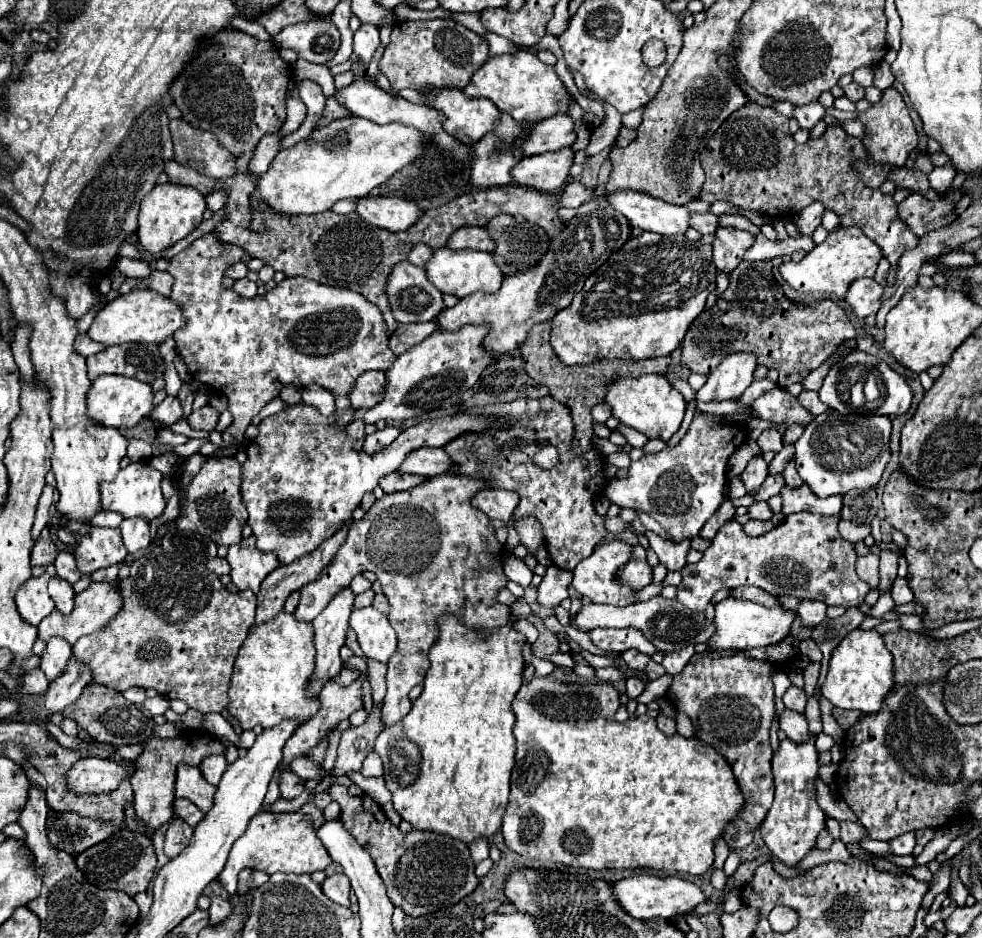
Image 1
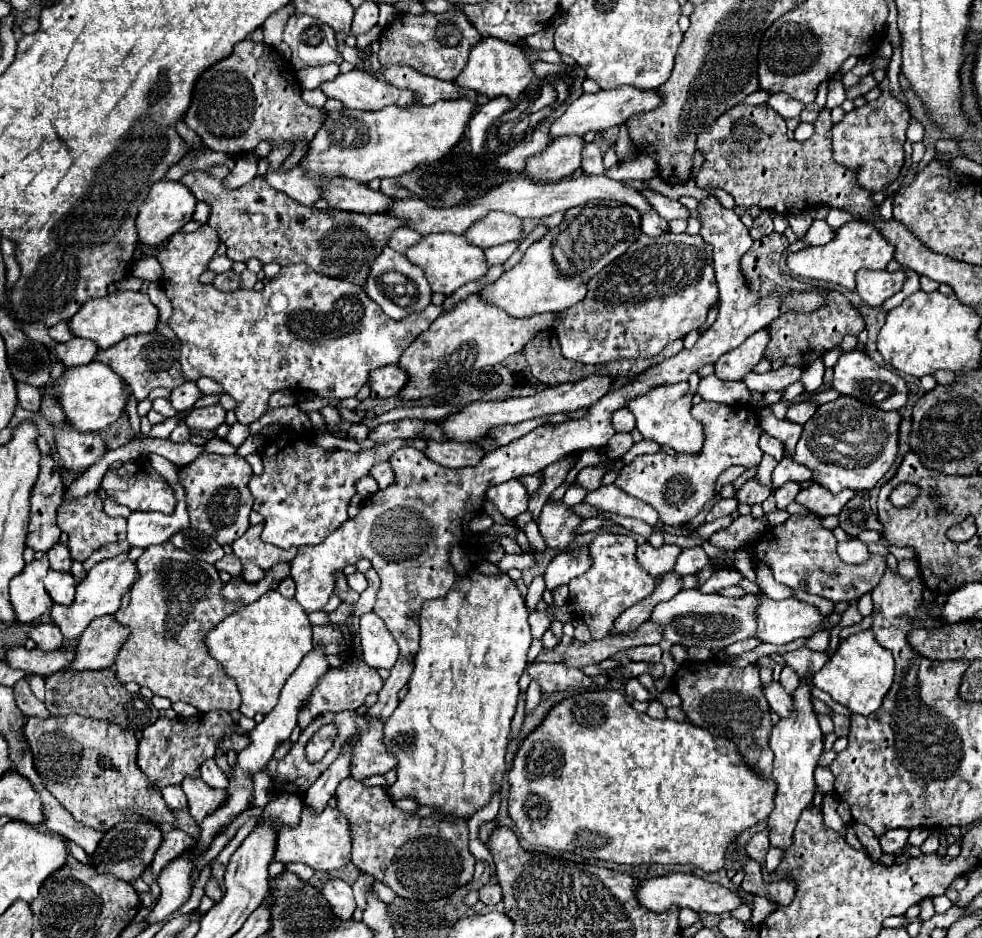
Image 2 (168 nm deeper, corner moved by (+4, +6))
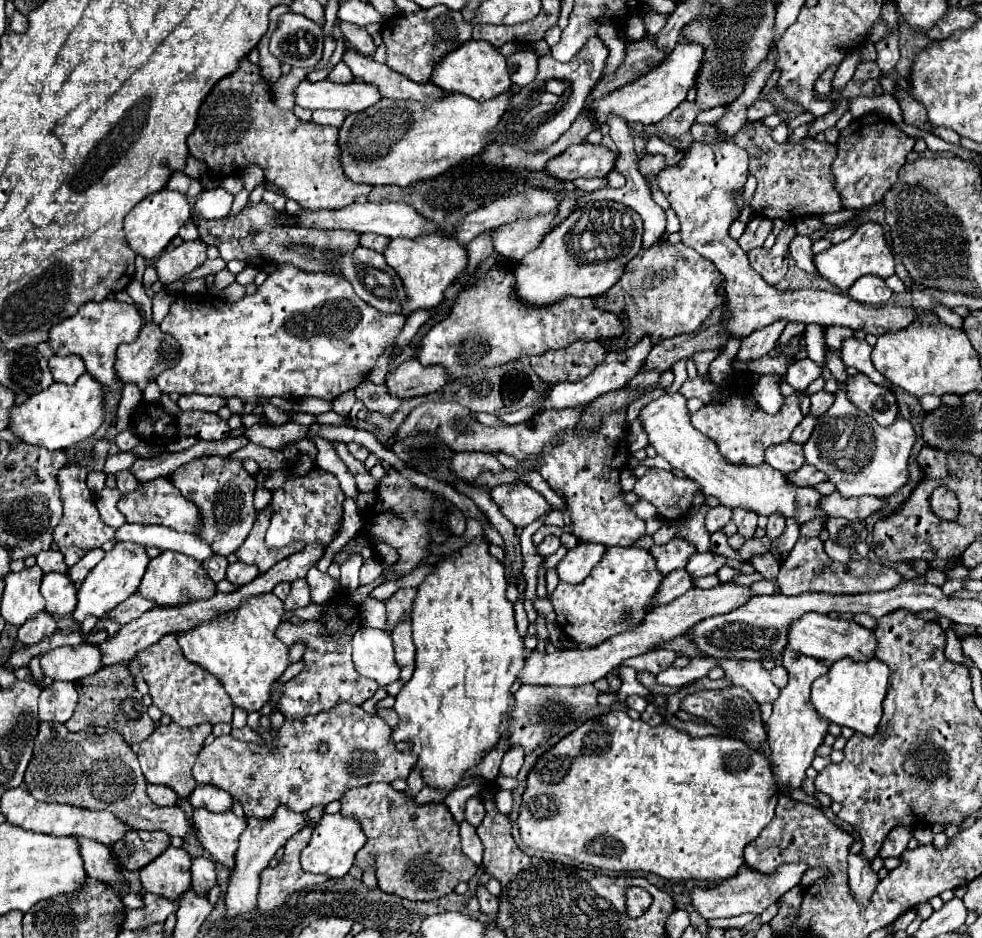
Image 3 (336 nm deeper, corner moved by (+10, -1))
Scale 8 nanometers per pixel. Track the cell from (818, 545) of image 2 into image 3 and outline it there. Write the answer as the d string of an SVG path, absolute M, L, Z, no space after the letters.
M799 538L793 546L791 554L783 560L777 582L781 586L781 592L787 596L801 594L801 592L829 592L829 594L863 594L863 592L881 592L891 590L893 586L899 586L905 582L905 578L891 566L883 566L881 562L871 562L867 558L851 560L849 564L833 562L825 550L823 542L819 538Z

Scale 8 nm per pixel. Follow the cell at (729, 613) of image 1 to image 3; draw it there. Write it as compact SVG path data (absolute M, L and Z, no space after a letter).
M805 614L805 618L799 618L793 622L789 628L789 642L787 648L801 652L805 656L817 658L817 660L827 660L829 664L835 664L841 658L851 658L855 662L869 662L875 658L875 648L877 648L877 638L873 630L863 628L855 620L843 620L843 618L829 618L827 614Z

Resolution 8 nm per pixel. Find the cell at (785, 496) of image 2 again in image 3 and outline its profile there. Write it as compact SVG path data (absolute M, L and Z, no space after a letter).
M771 514L769 524L767 524L767 536L771 540L775 540L775 538L779 538L783 534L783 530L785 530L785 518L779 516L779 514Z

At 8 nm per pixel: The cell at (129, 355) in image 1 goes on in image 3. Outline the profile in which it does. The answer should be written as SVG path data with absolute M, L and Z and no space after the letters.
M149 322L141 328L141 334L135 342L131 344L121 344L117 350L117 362L115 362L115 372L123 382L133 382L141 390L145 390L149 380L155 380L163 370L175 366L179 360L179 342L171 336L161 332L159 324Z

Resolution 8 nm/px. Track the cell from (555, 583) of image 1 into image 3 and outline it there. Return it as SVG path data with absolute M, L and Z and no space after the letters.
M579 542L557 564L559 578L563 582L569 582L569 584L579 584L599 564L599 560L603 558L603 552L605 552L605 546L601 546L601 544Z

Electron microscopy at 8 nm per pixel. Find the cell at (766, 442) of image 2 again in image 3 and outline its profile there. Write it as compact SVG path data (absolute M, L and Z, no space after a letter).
M783 442L783 444L775 444L769 446L765 452L765 462L771 464L775 470L779 472L795 472L805 464L805 456L803 456L803 444L795 444L795 442Z

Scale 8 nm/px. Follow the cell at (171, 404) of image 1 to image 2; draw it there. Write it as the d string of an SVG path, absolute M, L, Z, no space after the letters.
M187 381L187 383L183 383L181 387L177 387L177 389L171 391L169 403L173 405L175 411L185 411L185 409L189 409L199 397L201 397L201 391L197 389L197 385L191 383L191 381Z

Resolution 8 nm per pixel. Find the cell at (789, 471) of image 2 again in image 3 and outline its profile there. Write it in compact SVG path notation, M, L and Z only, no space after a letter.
M805 464L801 470L793 472L793 474L787 474L789 482L797 484L797 486L817 486L819 482L825 482L825 474L821 474L815 466L809 466Z

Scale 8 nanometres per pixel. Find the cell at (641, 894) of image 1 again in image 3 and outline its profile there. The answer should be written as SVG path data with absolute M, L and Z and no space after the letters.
M803 862L799 864L781 864L775 872L771 874L761 874L759 870L753 870L749 866L741 868L737 876L723 880L717 888L707 890L707 888L695 888L691 894L693 906L695 910L705 918L731 918L731 916L739 916L745 912L753 912L753 914L761 914L767 906L775 904L785 892L789 892L793 886L801 884L803 874L809 870L809 866L805 866Z

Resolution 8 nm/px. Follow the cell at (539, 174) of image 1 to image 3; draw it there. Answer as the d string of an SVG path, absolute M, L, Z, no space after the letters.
M573 144L557 158L549 160L545 172L557 180L605 178L615 168L615 154L605 146Z

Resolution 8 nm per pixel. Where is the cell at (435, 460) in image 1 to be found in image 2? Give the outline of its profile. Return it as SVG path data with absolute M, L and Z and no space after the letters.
M427 441L427 447L423 453L431 461L435 461L443 467L451 467L451 469L475 465L485 455L485 451L481 447L477 447L475 443L459 443L459 441L443 441L443 443Z

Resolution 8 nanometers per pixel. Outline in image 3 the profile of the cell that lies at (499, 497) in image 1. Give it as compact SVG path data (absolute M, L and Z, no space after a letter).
M505 484L493 488L493 500L501 506L503 516L517 528L525 528L543 514L547 514L551 504L527 484Z

